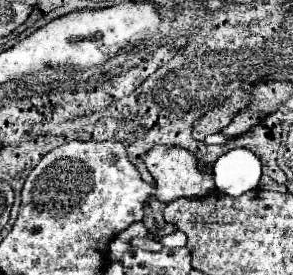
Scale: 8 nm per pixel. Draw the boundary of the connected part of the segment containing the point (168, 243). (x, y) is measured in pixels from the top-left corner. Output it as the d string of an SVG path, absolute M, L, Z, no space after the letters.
M174 232L174 234L170 234L170 236L164 236L164 238L162 238L162 244L164 244L166 248L180 248L180 246L186 244L186 236L184 236L182 232Z

